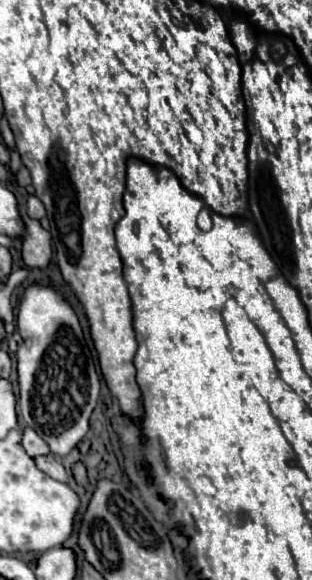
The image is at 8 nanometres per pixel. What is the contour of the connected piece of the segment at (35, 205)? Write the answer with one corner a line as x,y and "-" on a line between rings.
29,196
29,200
27,200
27,216
41,220
41,218
45,218
45,214
47,212
45,212
43,202
37,196

